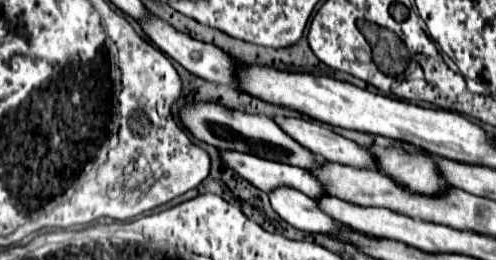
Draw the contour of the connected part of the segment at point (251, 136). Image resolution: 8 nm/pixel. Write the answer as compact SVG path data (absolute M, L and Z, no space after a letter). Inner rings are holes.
M196 101L196 103L190 103L190 105L184 105L182 109L180 109L180 123L184 125L184 129L188 129L196 139L200 139L200 141L204 141L204 143L210 143L210 145L214 145L214 147L218 147L218 149L238 149L238 151L242 151L242 153L254 153L254 155L258 155L258 157L266 157L266 159L270 159L270 161L280 161L280 163L286 163L286 165L298 165L298 167L302 167L302 169L308 169L308 167L314 167L314 165L318 165L320 161L324 161L324 159L320 159L320 157L316 157L314 153L310 153L308 149L304 149L300 143L296 143L290 135L286 135L270 117L266 117L266 115L260 115L260 113L246 113L246 111L240 111L240 109L228 109L228 107L224 107L222 103L204 103L204 101Z

